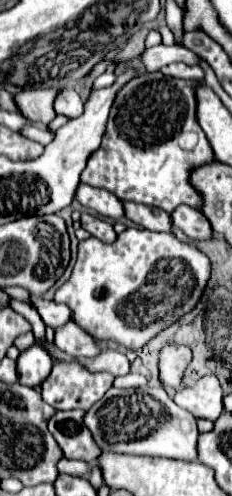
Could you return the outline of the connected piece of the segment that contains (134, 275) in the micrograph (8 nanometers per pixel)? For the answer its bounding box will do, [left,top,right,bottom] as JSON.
[55,226,211,350]

